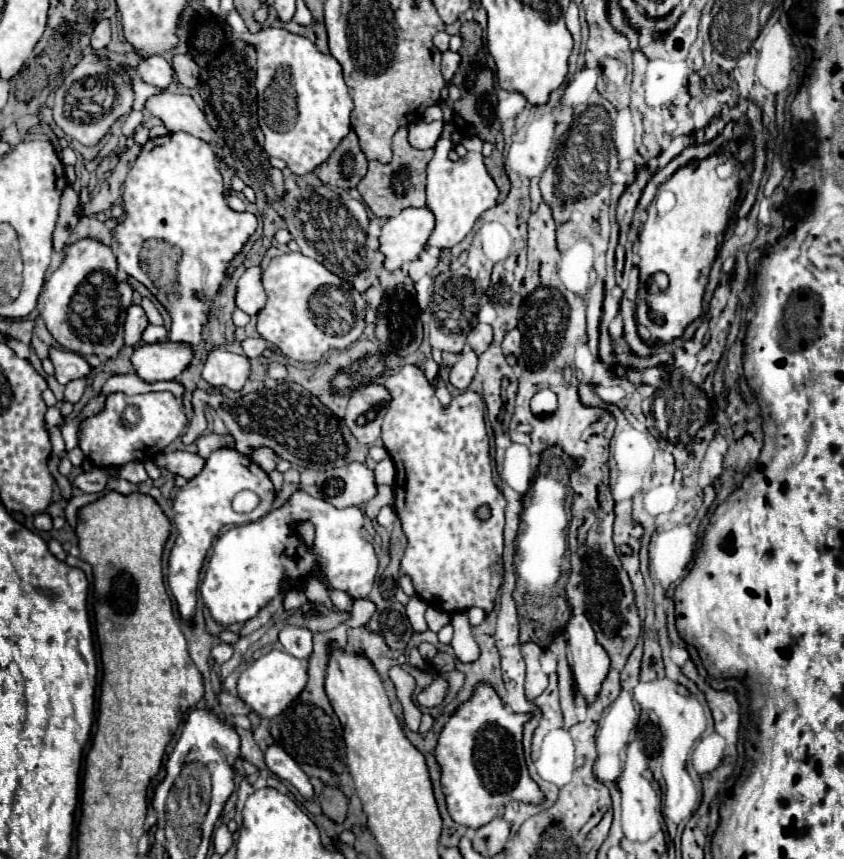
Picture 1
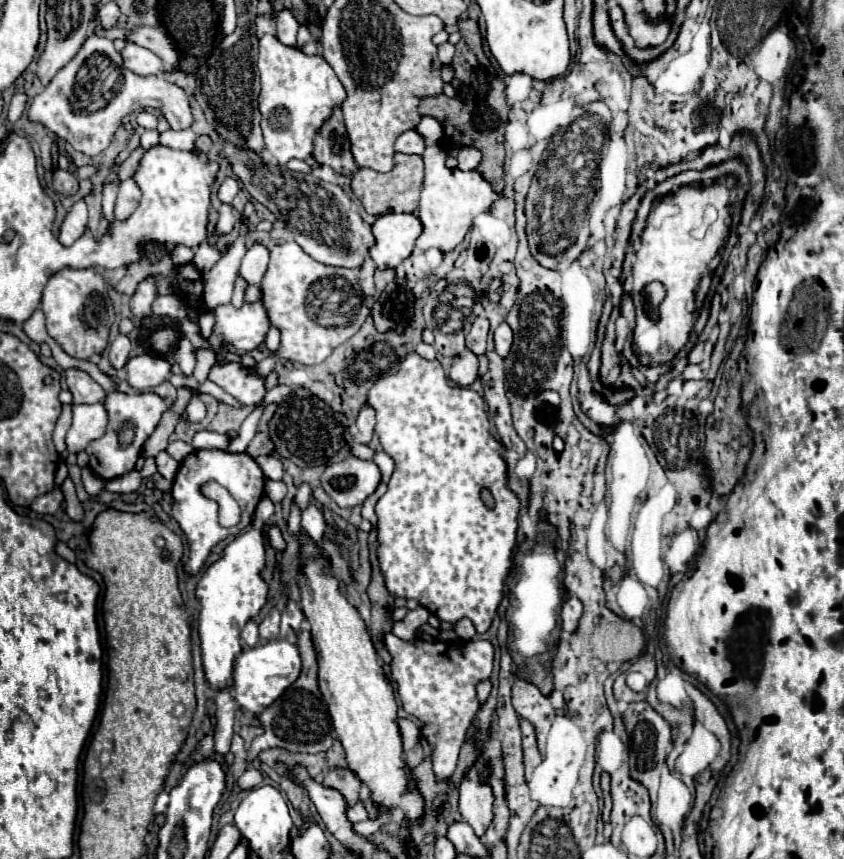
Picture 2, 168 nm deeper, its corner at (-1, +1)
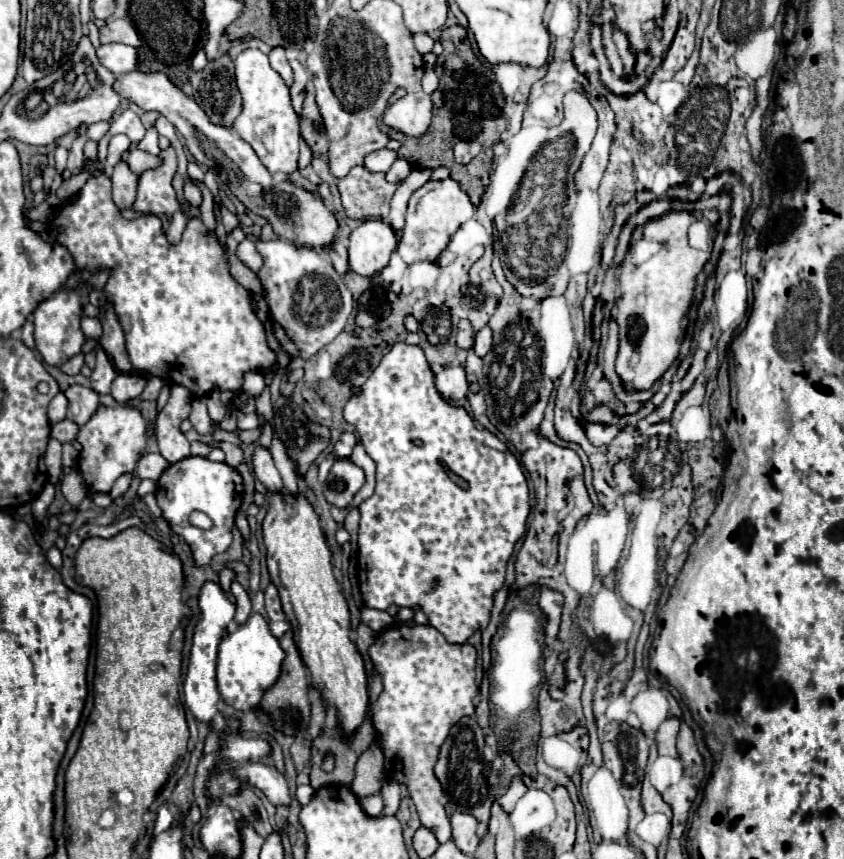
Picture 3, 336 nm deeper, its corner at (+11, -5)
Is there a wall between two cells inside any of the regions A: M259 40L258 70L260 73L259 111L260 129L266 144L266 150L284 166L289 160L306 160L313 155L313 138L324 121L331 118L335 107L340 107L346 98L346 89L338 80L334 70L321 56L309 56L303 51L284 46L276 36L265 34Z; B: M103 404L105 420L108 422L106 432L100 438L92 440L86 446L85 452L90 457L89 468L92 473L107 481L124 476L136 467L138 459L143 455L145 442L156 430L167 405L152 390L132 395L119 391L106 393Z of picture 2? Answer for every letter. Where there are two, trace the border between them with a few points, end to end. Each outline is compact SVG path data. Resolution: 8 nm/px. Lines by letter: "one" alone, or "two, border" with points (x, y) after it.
A: one
B: one

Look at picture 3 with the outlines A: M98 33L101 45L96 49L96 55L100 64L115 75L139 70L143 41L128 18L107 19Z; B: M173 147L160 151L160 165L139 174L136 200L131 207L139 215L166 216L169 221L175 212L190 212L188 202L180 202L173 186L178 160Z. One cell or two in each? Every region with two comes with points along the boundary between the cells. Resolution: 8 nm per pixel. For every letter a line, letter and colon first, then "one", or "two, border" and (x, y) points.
A: two, border (101, 45), (103, 43), (121, 42), (132, 45), (138, 51)
B: one

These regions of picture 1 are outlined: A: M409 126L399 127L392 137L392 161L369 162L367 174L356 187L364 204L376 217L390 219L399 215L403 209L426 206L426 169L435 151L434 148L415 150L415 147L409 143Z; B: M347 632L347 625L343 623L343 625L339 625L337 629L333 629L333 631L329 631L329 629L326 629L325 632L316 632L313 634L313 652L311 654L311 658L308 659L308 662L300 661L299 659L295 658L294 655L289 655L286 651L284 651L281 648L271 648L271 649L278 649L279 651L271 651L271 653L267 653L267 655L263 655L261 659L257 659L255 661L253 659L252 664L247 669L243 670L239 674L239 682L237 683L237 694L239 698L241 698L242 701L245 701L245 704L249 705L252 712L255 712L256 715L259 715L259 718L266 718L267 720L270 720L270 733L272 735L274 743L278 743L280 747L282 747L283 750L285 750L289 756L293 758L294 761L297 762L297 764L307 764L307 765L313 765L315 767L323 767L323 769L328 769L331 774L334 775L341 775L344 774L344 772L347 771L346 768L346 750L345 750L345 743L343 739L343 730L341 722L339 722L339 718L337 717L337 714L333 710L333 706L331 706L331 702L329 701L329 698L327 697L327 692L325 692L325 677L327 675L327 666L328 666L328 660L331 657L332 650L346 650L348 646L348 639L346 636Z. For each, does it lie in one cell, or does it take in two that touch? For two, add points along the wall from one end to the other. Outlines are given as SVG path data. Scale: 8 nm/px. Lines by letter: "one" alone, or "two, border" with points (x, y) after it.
A: one
B: two, border (307, 663), (307, 682), (303, 689), (282, 712), (270, 720)

